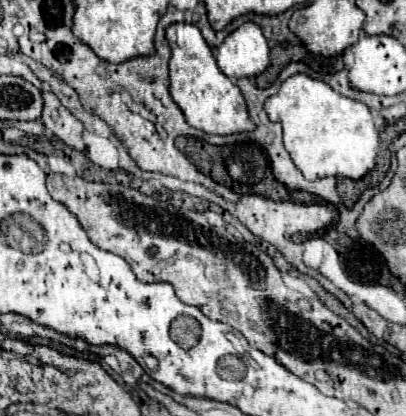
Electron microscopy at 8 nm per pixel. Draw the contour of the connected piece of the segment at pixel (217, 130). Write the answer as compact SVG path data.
M172 24L166 30L166 38L172 50L170 58L170 94L174 102L182 108L190 126L200 128L208 134L234 134L254 130L256 124L248 116L246 100L226 74L220 72L214 52L204 40L200 28L196 24Z

